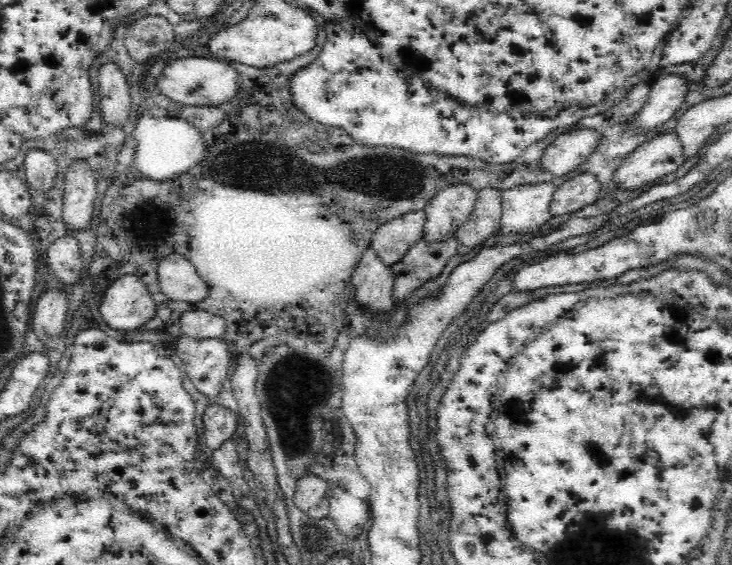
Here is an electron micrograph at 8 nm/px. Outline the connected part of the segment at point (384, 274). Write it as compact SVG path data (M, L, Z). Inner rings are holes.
M371 246L364 249L351 281L354 285L354 299L360 306L388 315L395 305L392 295L394 273L391 266L386 266Z

